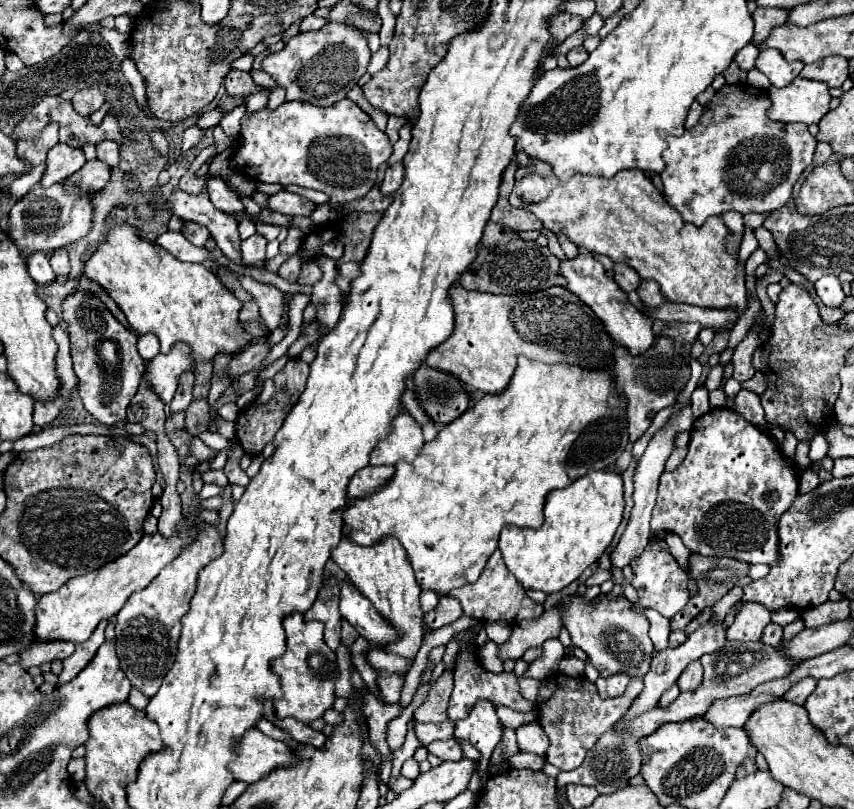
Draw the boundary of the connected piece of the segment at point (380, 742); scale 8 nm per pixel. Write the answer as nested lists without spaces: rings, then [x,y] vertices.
[[[354,669],[352,671],[352,683],[354,687],[362,687],[362,691],[366,693],[364,697],[364,713],[368,717],[368,725],[370,725],[370,743],[382,753],[382,761],[386,759],[390,747],[386,743],[386,725],[390,719],[398,717],[400,715],[400,705],[384,705],[380,703],[372,693],[370,689],[364,685],[360,673]]]

